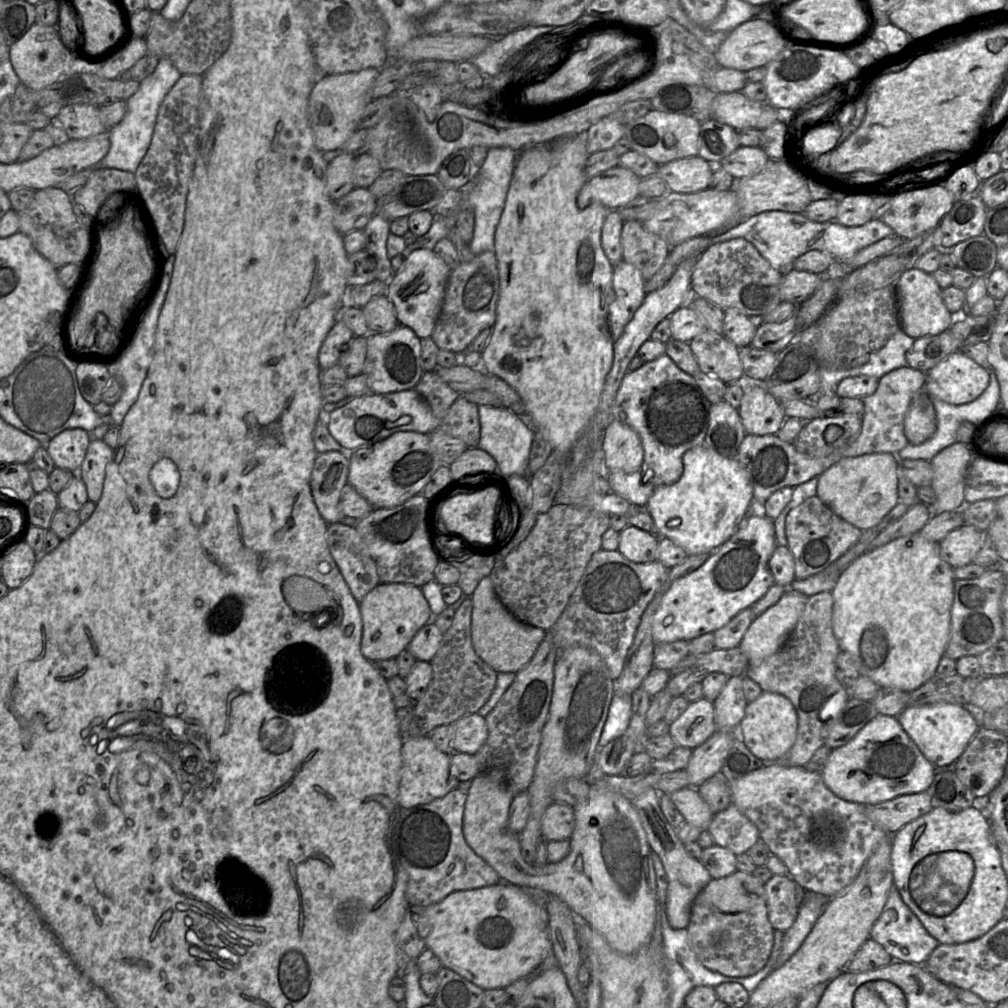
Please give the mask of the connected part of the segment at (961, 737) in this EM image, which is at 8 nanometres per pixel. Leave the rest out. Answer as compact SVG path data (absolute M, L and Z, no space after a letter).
M953 703L907 706L897 719L922 754L937 769L953 767L980 728L965 705Z

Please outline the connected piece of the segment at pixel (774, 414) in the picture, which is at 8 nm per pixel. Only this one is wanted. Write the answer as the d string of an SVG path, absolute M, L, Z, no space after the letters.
M745 382L738 411L747 434L776 435L786 420L782 404L762 383Z

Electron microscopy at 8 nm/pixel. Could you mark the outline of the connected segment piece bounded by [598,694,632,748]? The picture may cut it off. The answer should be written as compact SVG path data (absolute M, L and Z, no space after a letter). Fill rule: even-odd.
M614 694L598 741L600 748L603 748L610 741L622 736L626 732L630 723L631 715L631 696Z

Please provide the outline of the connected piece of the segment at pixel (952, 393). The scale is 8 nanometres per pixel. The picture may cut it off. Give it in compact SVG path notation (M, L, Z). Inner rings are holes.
M956 351L926 373L925 391L933 398L961 405L978 398L989 383L987 368Z

